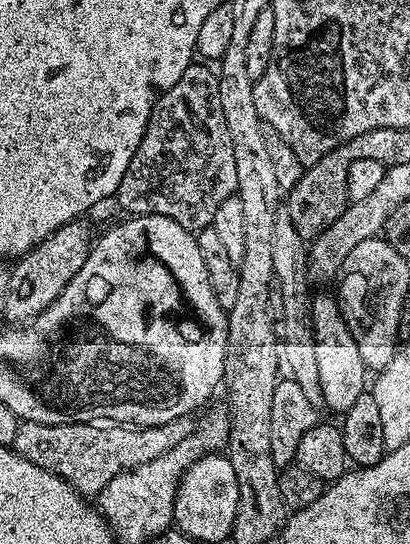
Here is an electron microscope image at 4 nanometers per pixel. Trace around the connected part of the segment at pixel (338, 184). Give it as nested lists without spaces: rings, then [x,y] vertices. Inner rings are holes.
[[[360,145],[354,147],[338,146],[331,153],[326,153],[320,161],[311,164],[287,194],[288,208],[286,214],[292,221],[293,228],[302,239],[312,241],[316,236],[332,225],[349,203],[347,197],[347,179],[349,166],[353,161],[360,160],[360,155],[366,155]]]

